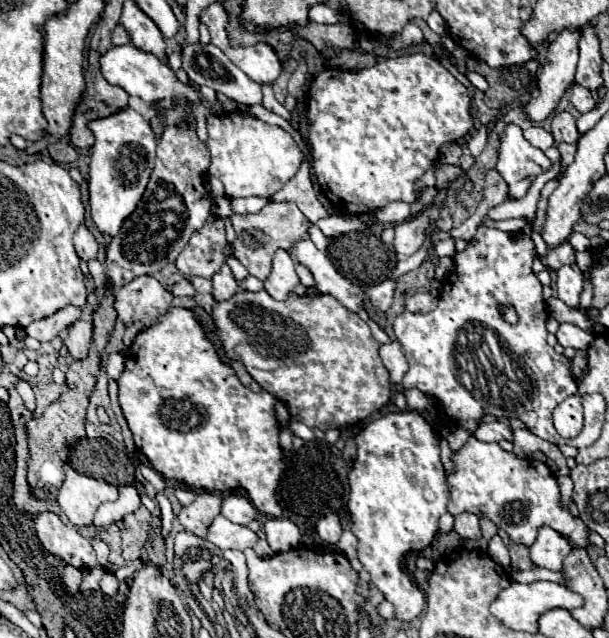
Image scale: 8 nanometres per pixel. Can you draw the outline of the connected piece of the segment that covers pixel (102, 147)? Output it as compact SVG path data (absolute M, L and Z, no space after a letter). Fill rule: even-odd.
M130 107L120 111L120 115L112 115L108 119L96 119L88 123L88 127L96 137L96 143L90 153L90 177L88 177L92 221L102 235L114 237L122 227L124 219L138 207L138 201L152 175L154 159L156 159L156 135L150 129L150 123ZM126 145L136 147L138 159L140 159L140 175L136 175L136 183L132 183L132 187L124 187L124 183L116 179L116 159L120 157L120 151Z

